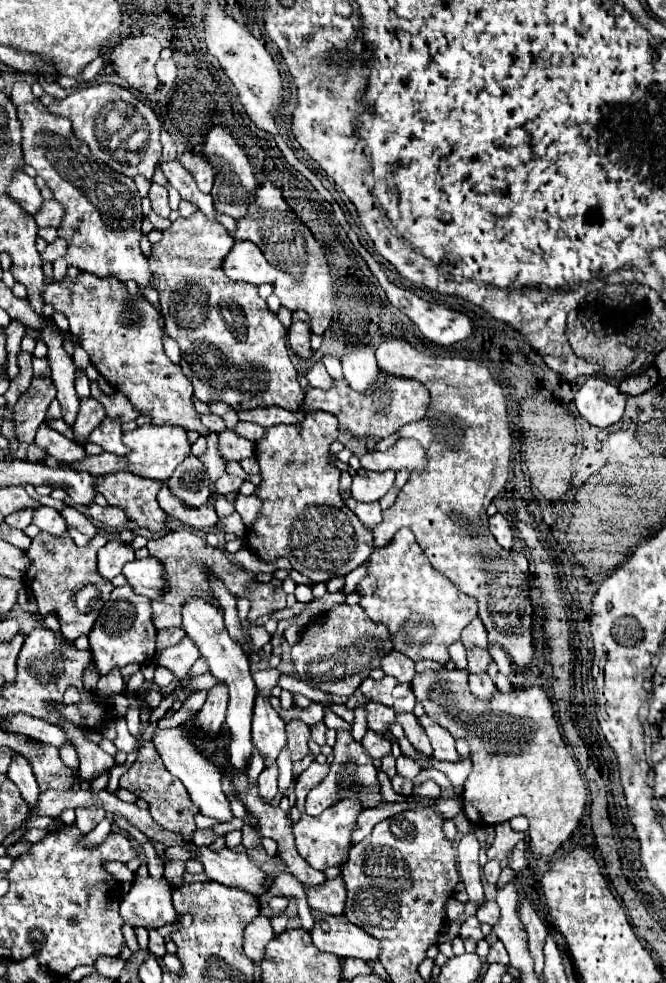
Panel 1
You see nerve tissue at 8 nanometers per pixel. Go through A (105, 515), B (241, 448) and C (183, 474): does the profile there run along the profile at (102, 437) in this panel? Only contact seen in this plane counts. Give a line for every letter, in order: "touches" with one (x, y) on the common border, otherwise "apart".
A: apart
B: apart
C: apart

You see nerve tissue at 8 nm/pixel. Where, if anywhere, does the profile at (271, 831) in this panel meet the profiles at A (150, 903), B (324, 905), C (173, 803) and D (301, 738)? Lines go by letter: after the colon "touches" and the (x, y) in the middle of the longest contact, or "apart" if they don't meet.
A: apart
B: touches (313, 885)
C: apart
D: apart

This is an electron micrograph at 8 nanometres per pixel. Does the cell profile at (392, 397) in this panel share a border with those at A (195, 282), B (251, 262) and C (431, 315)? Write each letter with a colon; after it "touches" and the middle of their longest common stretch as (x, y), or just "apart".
A: touches (303, 399)
B: apart
C: apart

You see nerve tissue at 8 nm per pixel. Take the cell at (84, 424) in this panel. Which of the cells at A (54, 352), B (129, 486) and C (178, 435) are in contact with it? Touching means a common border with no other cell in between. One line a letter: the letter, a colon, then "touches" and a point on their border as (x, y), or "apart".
A: touches (78, 411)
B: apart
C: apart

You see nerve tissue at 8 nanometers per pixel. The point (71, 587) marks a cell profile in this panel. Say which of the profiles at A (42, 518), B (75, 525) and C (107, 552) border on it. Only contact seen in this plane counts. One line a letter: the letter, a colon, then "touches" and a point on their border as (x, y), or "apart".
A: touches (52, 534)
B: touches (76, 543)
C: touches (97, 564)

